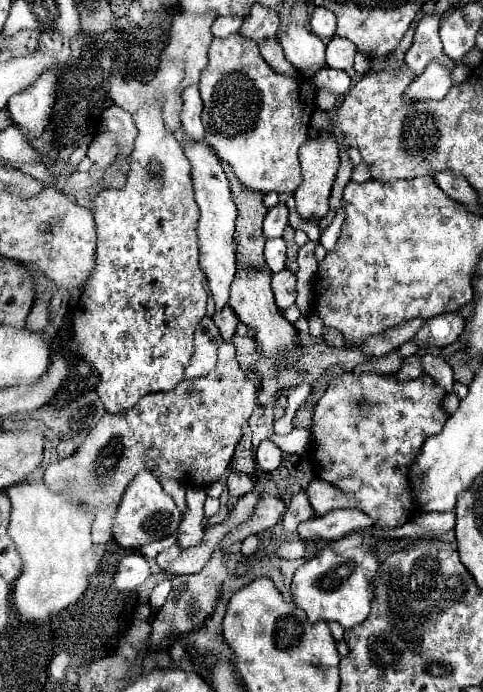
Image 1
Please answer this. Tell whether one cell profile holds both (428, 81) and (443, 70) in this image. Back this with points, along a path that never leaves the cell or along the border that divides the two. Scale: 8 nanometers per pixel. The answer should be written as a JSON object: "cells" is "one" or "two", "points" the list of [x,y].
{"cells":"one","points":[[435,75]]}

